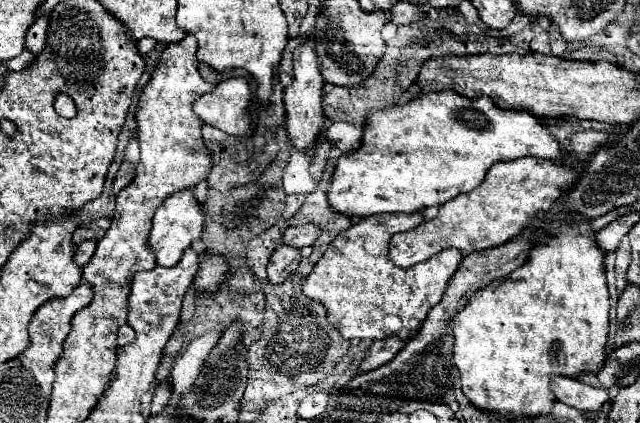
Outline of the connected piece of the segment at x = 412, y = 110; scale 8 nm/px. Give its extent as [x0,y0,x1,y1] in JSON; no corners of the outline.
[328,91,566,217]

